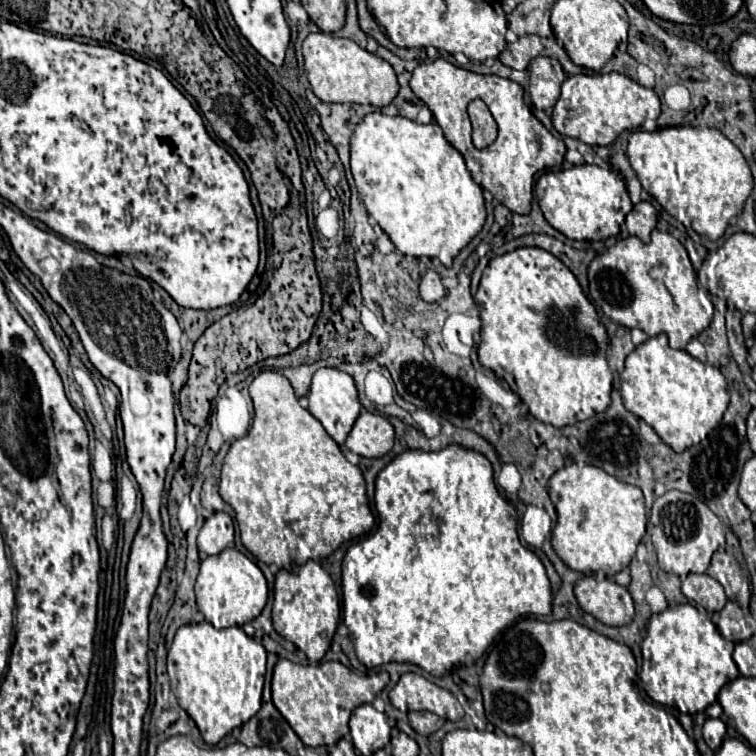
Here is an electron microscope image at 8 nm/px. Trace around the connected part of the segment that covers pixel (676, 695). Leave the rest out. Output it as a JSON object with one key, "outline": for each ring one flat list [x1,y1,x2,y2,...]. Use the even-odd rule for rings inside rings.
{"outline":[[677,604,647,622,647,636,641,644,641,682,649,698,663,706,683,704,689,714,703,712,717,700,721,686,739,676,733,660,733,644,721,636,709,616,691,604]]}

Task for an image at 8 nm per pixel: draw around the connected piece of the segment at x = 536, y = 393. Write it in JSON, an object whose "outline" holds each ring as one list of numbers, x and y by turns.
{"outline":[[517,248,493,258,483,270,475,302,483,322,479,362,493,370,495,376,507,380,511,390,521,396,537,420,553,426,567,426,587,420,611,404,613,374,605,358,609,344,605,326,595,306,581,292,577,278,559,258,541,248]]}

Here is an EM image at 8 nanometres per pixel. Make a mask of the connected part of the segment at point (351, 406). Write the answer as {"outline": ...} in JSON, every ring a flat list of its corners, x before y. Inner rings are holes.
{"outline":[[319,368,313,374,307,398,309,398,307,410,323,424,323,428,327,430,327,434,337,444,343,444,345,438,347,438,347,434,351,432,357,416,359,416,359,410,361,410,361,402,359,402,353,378,349,374,337,370,337,368]]}

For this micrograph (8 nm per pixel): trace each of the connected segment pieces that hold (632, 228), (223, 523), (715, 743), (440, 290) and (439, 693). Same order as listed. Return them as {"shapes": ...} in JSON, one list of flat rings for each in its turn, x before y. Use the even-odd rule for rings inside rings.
{"shapes":[[[639,202,633,210,625,216,625,226,629,234,637,236,643,242,649,242,649,234,657,224,657,212,649,202]],[[215,512,211,518,205,520,199,538,199,550,207,556,223,552,227,546,233,544,233,520,227,512]],[[707,718,705,726,703,726,703,738,707,742,707,746,711,750,717,750,723,742,723,736,725,736,725,724,723,720,719,718]],[[427,270,425,276,421,278,421,298,425,302,437,302,447,294,443,286,442,278,435,270]],[[403,674,395,688,389,692,389,700,401,712,411,710,429,710,445,720,461,720,463,708,457,698,437,684,429,682,419,674]]]}

